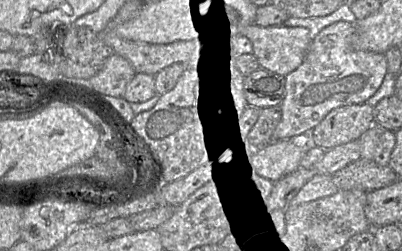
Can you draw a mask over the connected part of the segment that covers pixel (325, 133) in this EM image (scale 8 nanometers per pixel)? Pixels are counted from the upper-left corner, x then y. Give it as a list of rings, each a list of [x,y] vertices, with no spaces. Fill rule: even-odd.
[[[367,103],[333,109],[311,130],[306,143],[326,151],[359,140],[373,125],[372,113],[373,107]]]

